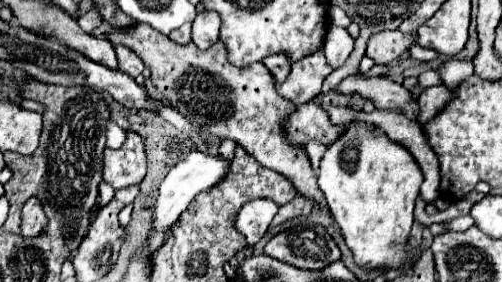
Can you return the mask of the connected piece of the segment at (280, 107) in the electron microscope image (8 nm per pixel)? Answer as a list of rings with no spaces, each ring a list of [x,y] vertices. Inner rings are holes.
[[[136,24],[130,30],[112,30],[108,40],[132,48],[146,68],[150,68],[150,80],[162,98],[194,126],[210,136],[234,140],[256,156],[262,166],[286,176],[302,196],[308,196],[320,208],[326,208],[306,152],[300,146],[290,146],[282,134],[282,122],[296,106],[276,92],[274,78],[262,62],[236,68],[228,62],[226,46],[220,40],[208,50],[200,50],[192,42],[180,46],[158,30],[152,30],[148,24]]]

